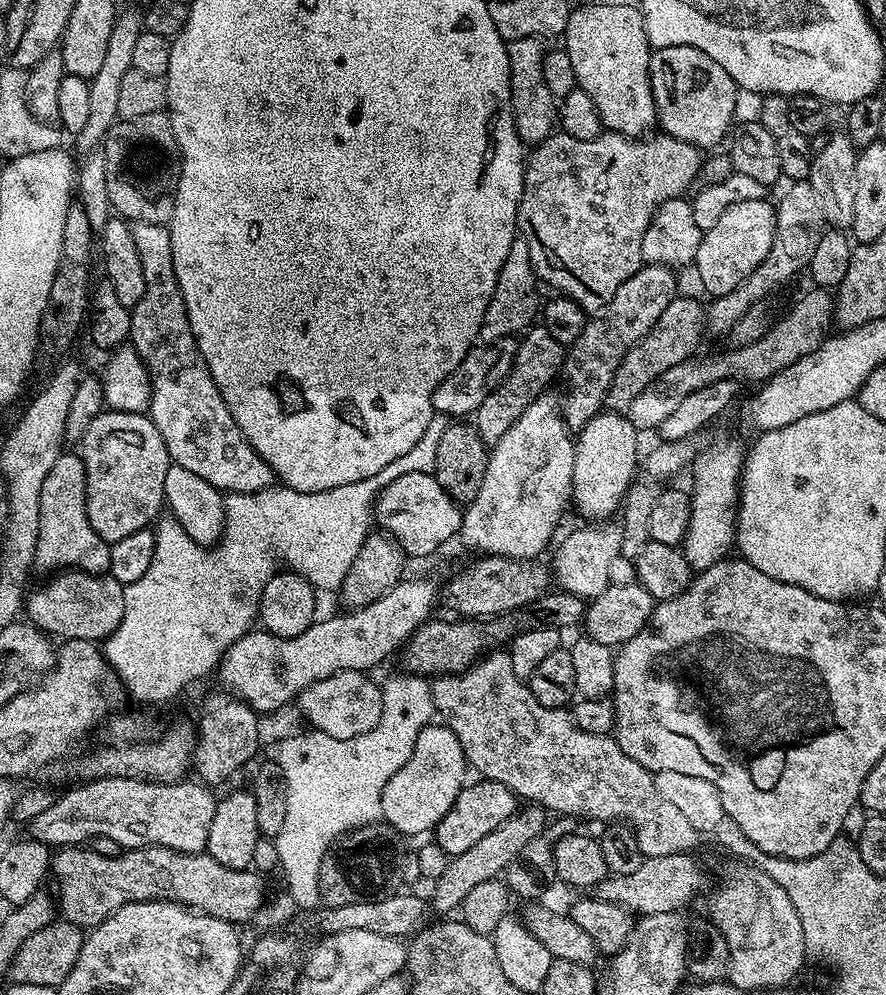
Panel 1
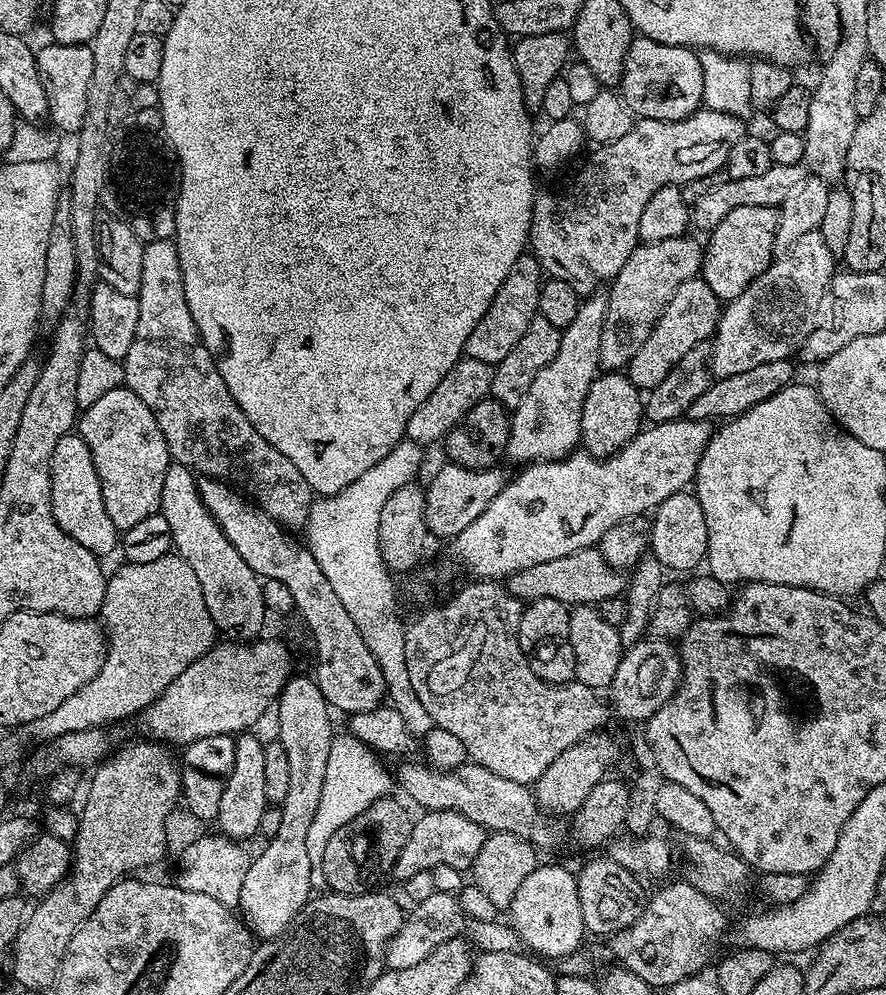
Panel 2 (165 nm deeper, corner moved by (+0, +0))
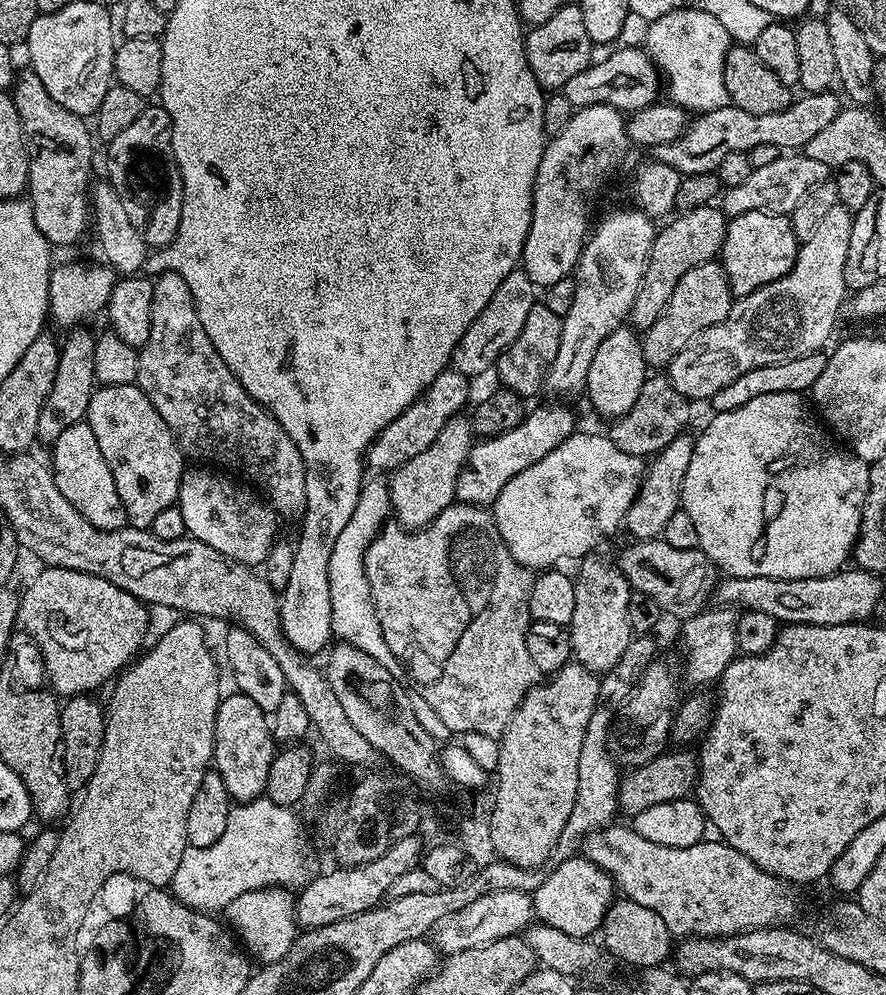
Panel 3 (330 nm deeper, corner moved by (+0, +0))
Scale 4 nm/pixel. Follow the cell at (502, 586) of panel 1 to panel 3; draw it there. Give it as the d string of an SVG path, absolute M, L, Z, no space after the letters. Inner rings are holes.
M637 540L629 543L629 548L624 548L620 552L618 567L621 574L628 579L628 586L633 592L641 592L650 598L660 608L661 613L677 616L680 622L689 620L694 614L704 611L709 607L712 599L712 591L716 589L718 583L718 569L712 563L712 559L706 555L701 548L691 548L690 550L678 550L678 546L670 546L670 542L665 540Z

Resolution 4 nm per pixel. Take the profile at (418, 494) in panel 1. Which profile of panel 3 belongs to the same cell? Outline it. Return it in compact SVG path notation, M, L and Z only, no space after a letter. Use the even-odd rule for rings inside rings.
M552 402L556 404L548 404L545 408L536 408L525 415L524 420L518 426L514 426L514 430L506 430L506 434L498 434L481 439L479 442L473 443L472 449L468 451L466 462L462 466L462 470L458 474L458 484L456 486L456 500L461 504L479 504L481 506L491 506L495 504L498 494L502 494L502 486L506 486L506 482L510 482L510 478L514 478L514 474L522 474L522 470L526 470L526 466L534 466L534 462L542 462L542 458L546 458L546 454L550 454L550 450L554 450L562 442L566 442L566 438L570 438L572 433L577 431L576 416L568 408L563 408L563 403Z

